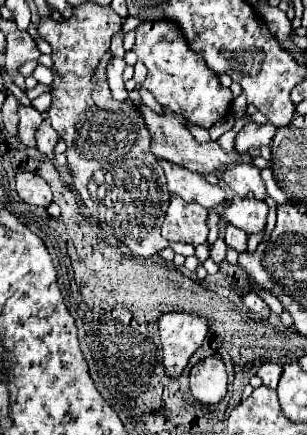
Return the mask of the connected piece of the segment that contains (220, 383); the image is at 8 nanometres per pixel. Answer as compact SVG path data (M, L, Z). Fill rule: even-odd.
M220 355L202 359L190 369L190 391L204 403L218 403L226 395L226 369Z

